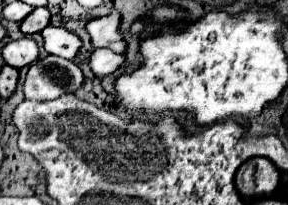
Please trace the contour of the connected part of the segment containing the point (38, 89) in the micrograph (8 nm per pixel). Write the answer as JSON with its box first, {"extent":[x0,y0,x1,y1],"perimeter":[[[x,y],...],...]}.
{"extent":[23,55,83,101],"perimeter":[[[47,55],[37,59],[25,77],[23,95],[25,99],[49,101],[65,93],[75,93],[83,83],[83,73],[79,65],[63,57]]]}

